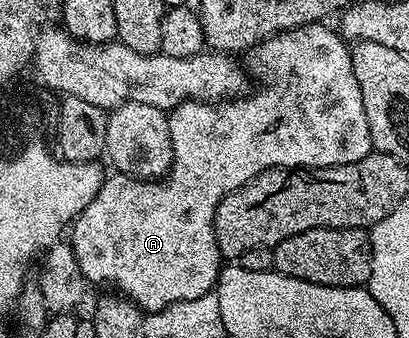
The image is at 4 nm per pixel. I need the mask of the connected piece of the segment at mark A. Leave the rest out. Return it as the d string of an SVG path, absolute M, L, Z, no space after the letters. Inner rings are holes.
M323 22L307 23L304 27L295 27L289 31L279 31L269 39L263 39L251 48L247 56L246 67L249 72L261 75L268 84L260 87L256 92L245 94L231 101L189 101L179 103L173 107L168 115L170 125L170 137L172 138L172 168L167 175L159 181L145 181L132 179L129 175L112 173L105 178L102 189L98 191L98 197L82 209L70 227L70 242L74 249L74 257L80 266L80 272L89 284L113 283L115 290L126 299L131 299L141 311L151 313L160 311L164 307L174 305L175 302L186 302L202 297L211 292L216 286L216 278L220 275L222 256L216 238L214 237L214 213L222 201L234 189L242 184L250 182L258 173L262 173L268 167L286 167L289 169L319 169L322 167L337 167L338 165L350 165L354 161L362 161L362 157L371 155L374 148L370 137L370 125L366 125L366 109L362 109L362 89L358 89L358 77L354 77L354 65L352 64L352 52L349 44L342 38L339 30L332 31Z

